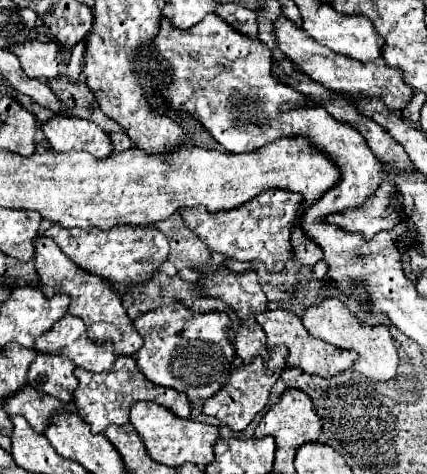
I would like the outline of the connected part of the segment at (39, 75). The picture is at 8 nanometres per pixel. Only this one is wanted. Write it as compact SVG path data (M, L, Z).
M37 35L33 41L13 45L11 51L15 51L23 71L33 79L53 79L67 67L61 47L55 41L49 41L47 35Z

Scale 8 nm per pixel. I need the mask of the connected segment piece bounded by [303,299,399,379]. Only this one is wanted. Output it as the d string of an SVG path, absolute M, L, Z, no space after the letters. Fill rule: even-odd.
M325 299L323 303L309 307L303 315L303 325L307 327L307 331L317 337L323 339L331 345L337 347L347 347L351 351L355 351L359 355L355 369L365 375L365 377L381 377L381 379L395 379L397 377L397 367L399 367L399 357L397 357L397 349L395 349L395 341L389 333L387 327L363 327L357 317L339 301L339 299Z

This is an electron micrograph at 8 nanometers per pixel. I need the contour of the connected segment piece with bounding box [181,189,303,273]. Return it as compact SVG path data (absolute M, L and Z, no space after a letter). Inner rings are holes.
M275 189L271 193L257 195L251 203L243 203L243 207L231 211L219 211L215 215L199 215L197 209L183 209L181 217L187 229L191 229L209 249L227 255L235 261L263 261L267 271L277 273L285 267L291 257L291 231L295 229L295 221L303 207L303 195Z

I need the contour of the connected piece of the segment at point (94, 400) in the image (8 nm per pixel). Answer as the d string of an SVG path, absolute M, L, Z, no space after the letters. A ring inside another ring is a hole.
M117 357L113 363L113 369L105 373L91 373L91 371L77 367L75 375L79 379L79 387L75 389L75 405L79 409L81 419L91 425L93 433L103 433L109 425L125 425L129 421L129 411L137 401L153 401L157 405L171 409L177 417L187 419L191 415L191 405L187 397L167 387L147 383L147 379L143 379L143 375L135 371L133 357Z

